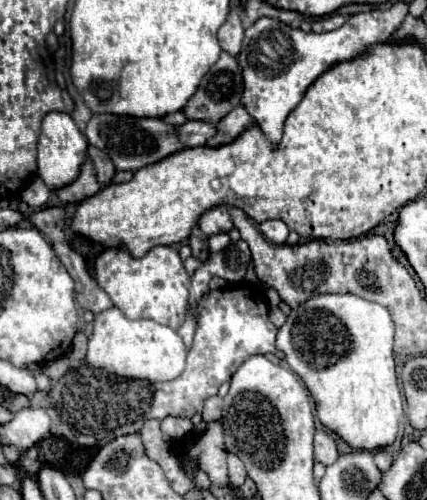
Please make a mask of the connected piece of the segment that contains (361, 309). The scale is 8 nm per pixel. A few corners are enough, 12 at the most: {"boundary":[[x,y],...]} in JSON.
{"boundary":[[318,295],[276,347],[352,449],[398,437],[386,307]]}

